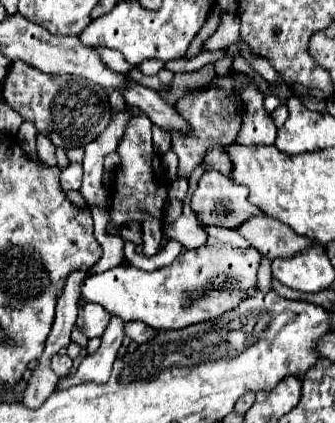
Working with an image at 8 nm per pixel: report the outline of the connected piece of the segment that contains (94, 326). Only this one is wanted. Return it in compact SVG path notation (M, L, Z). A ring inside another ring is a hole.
M87 303L81 311L79 311L79 317L77 317L77 327L83 331L83 335L87 335L89 339L91 337L101 337L107 323L109 323L111 315L105 313L105 309L101 309L101 305L93 305L93 303Z

